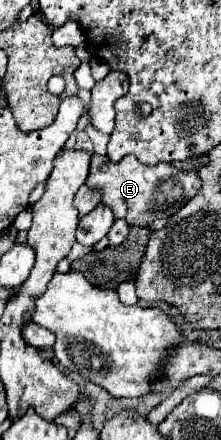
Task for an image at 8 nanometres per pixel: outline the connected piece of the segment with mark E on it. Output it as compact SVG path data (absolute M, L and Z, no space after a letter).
M93 155L91 171L87 177L89 187L99 187L103 191L103 203L115 213L115 219L127 219L127 223L147 227L157 217L171 217L187 201L191 201L201 189L201 179L193 171L179 171L169 163L159 163L155 167L143 165L137 157L127 155L119 163L111 163L107 157Z

